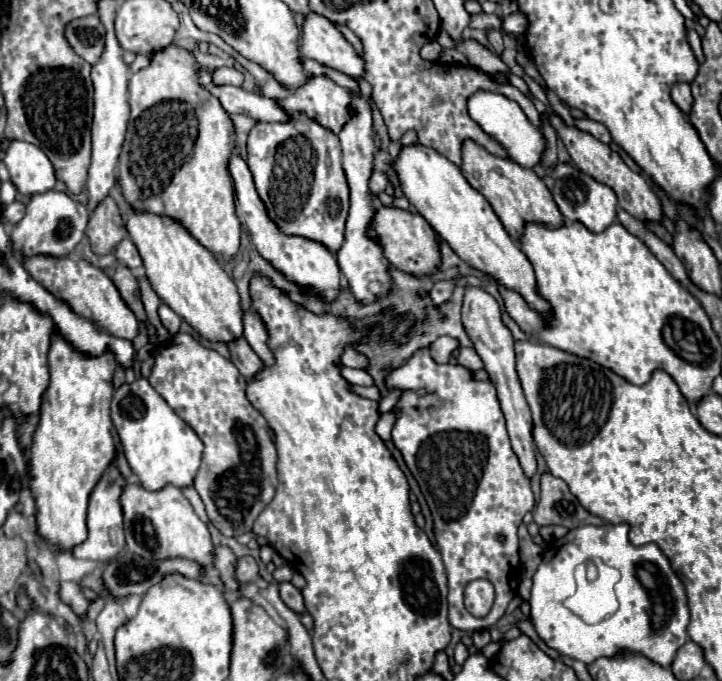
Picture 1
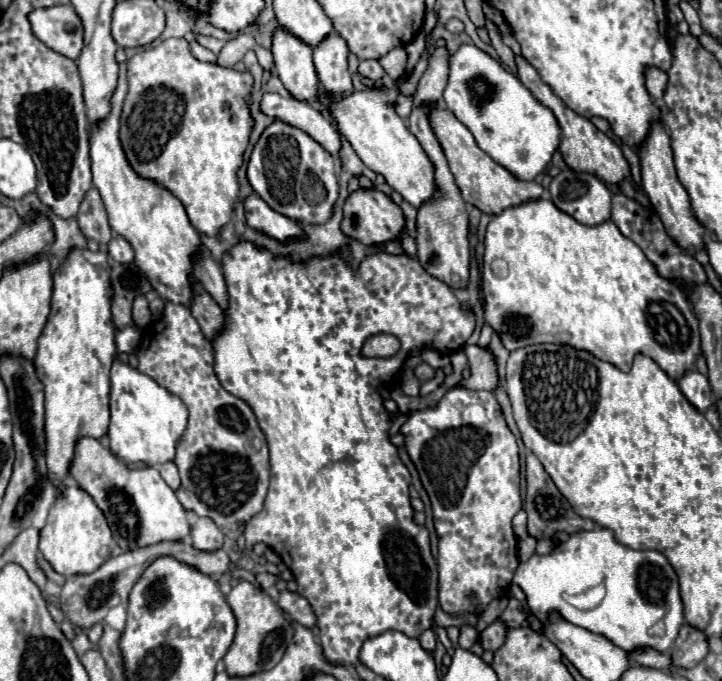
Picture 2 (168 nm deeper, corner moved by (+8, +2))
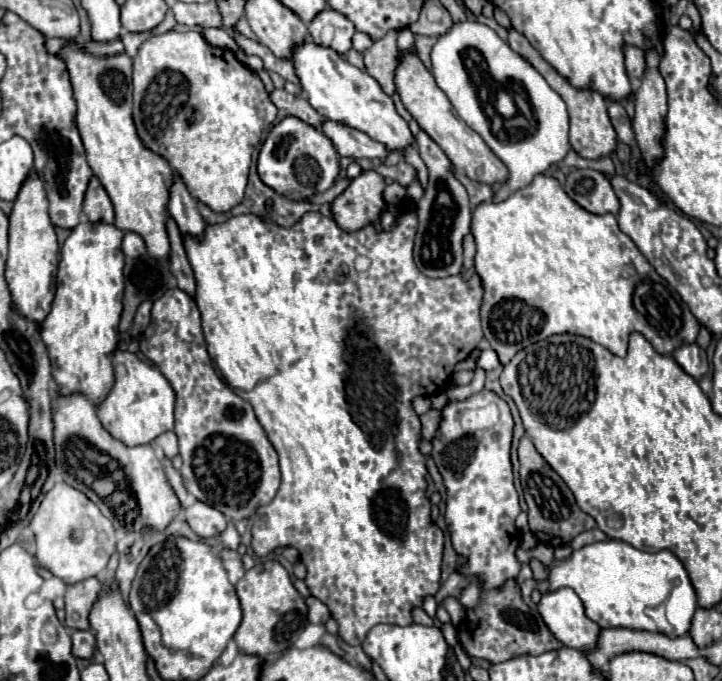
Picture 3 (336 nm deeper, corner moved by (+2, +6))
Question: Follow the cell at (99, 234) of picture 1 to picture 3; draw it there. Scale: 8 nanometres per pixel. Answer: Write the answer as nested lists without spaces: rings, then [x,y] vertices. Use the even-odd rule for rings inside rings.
[[[96,176],[90,180],[84,196],[84,214],[88,216],[88,220],[102,220],[104,224],[114,224],[112,202]]]

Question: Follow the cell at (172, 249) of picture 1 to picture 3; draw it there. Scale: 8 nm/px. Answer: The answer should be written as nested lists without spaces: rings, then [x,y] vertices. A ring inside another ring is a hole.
[[[72,42],[60,52],[66,60],[74,98],[78,104],[78,130],[86,148],[88,164],[106,188],[114,210],[114,226],[124,232],[138,232],[152,258],[164,260],[170,256],[170,240],[166,236],[166,216],[170,202],[170,188],[174,184],[174,170],[170,164],[144,148],[132,122],[132,60],[128,54],[94,58]]]

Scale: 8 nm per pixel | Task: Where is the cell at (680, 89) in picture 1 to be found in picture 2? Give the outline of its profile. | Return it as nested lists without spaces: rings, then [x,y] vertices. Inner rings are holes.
[[[646,68],[644,70],[644,80],[646,80],[646,90],[654,100],[660,100],[664,96],[664,88],[668,82],[668,76],[660,68]]]

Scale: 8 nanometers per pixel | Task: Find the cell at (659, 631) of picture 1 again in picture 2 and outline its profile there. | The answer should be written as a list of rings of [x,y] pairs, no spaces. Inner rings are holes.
[[[606,528],[572,534],[548,556],[534,554],[518,566],[512,582],[524,590],[528,606],[536,618],[544,620],[548,610],[558,610],[568,622],[594,634],[602,634],[626,652],[644,646],[666,650],[674,644],[678,630],[684,624],[678,576],[666,556],[656,550],[640,552],[622,546],[614,540],[612,530]],[[662,618],[666,634],[662,638],[650,636],[648,628]],[[660,640],[664,644],[660,644]]]

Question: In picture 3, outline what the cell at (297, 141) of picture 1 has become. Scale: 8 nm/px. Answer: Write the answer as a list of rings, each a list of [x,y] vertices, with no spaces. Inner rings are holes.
[[[288,116],[282,122],[278,122],[264,140],[258,156],[258,174],[260,180],[278,194],[294,202],[304,202],[334,186],[340,174],[340,164],[336,148],[328,136],[324,136],[314,126],[302,122],[300,118]]]

